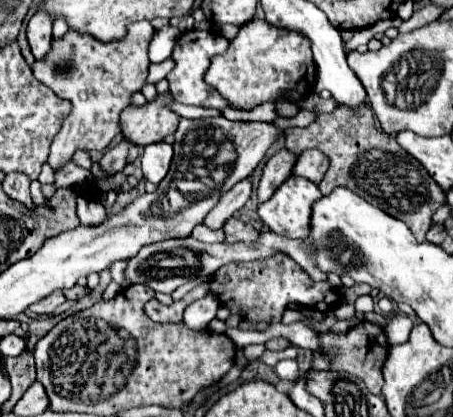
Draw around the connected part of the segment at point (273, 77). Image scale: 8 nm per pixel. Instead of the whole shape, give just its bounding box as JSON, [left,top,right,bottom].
[204,20,316,110]

